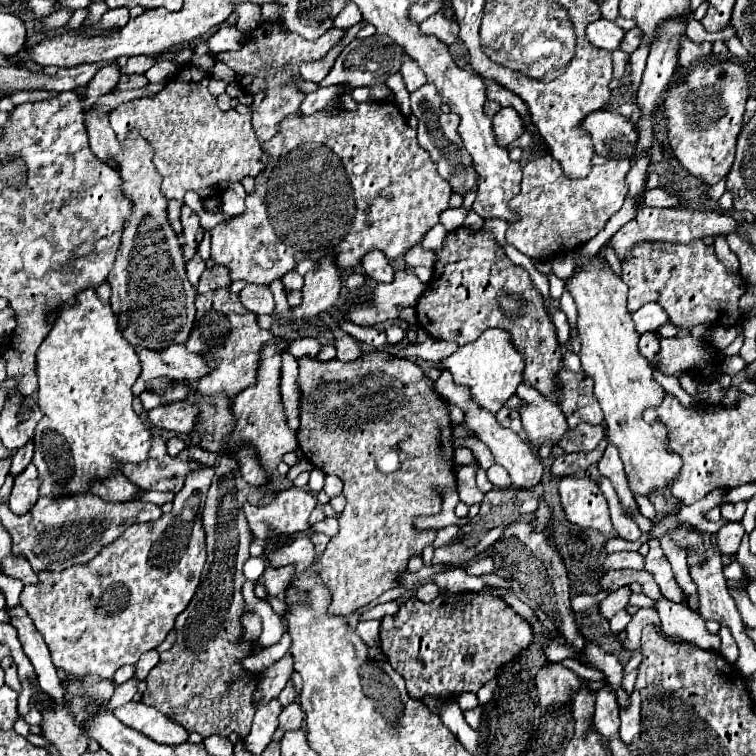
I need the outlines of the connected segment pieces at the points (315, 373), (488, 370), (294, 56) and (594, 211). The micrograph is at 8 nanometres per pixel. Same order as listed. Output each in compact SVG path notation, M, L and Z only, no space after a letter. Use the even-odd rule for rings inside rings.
M378 350L366 352L354 362L342 362L338 358L328 362L310 356L298 358L298 446L316 468L344 482L344 496L348 500L340 514L340 532L330 538L322 558L310 568L310 572L316 572L326 588L330 588L330 614L334 616L348 616L398 584L400 576L406 572L408 560L412 556L422 556L422 550L432 546L438 532L418 530L414 520L418 516L438 514L442 510L442 492L456 486L448 404L434 392L432 380L426 378L426 374L414 374L414 366L416 364L410 364L406 358L394 358ZM378 448L398 450L402 462L394 474L384 476L376 472Z
M488 328L472 344L460 346L452 356L442 360L442 366L452 372L456 384L464 384L470 388L472 398L478 406L492 414L496 414L504 406L504 402L516 392L524 372L522 356L514 350L514 344L510 344L510 336L506 336L506 332L498 328Z
M262 22L262 36L254 36L246 40L240 50L224 54L224 62L236 72L236 80L246 94L254 96L258 92L266 92L260 106L251 111L252 127L260 142L270 140L276 134L276 124L288 114L298 112L302 100L306 98L306 94L298 88L298 82L304 82L302 76L298 76L298 64L306 60L320 60L326 52L330 52L330 48L334 48L334 44L342 42L344 34L346 30L342 28L330 28L324 36L310 42L282 28L282 22Z
M542 154L524 166L524 178L520 194L510 200L510 210L518 214L518 220L508 224L506 244L514 246L522 254L538 260L550 260L562 252L576 250L586 240L594 238L606 224L606 220L618 212L628 194L624 176L630 168L626 158L608 160L593 166L582 180L566 178L560 164Z

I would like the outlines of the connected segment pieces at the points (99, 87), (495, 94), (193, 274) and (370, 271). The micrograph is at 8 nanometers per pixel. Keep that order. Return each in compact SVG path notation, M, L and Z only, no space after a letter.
M108 64L102 70L98 70L94 80L90 80L90 84L86 84L86 96L82 100L84 108L88 110L98 100L98 96L108 94L116 86L118 78L120 78L120 70L116 64Z
M486 82L486 98L498 102L500 106L512 106L514 110L518 110L518 112L522 114L524 120L526 120L526 116L528 116L528 112L526 112L526 110L528 110L526 104L524 104L514 92L502 88L502 86L496 84L496 82Z
M196 254L188 264L186 264L186 270L188 270L188 280L190 280L190 284L196 288L198 286L198 280L200 280L200 274L204 272L204 268L206 268L206 264L202 262L202 258Z
M374 250L374 252L370 252L364 258L366 260L362 260L362 268L366 270L366 274L372 280L376 280L376 282L390 282L390 280L394 280L394 268L386 260L386 256L382 256L382 252Z

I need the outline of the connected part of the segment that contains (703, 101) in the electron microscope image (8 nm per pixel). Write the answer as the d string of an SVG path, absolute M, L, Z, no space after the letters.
M738 60L698 64L688 72L688 82L670 88L664 98L668 138L676 158L692 176L716 184L730 172L746 100L748 72Z

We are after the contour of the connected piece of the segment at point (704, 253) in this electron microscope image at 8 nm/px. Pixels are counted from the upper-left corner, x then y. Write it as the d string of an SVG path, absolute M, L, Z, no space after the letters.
M694 240L690 244L656 242L650 248L634 250L622 262L622 280L628 286L628 310L636 312L646 302L660 304L670 322L682 328L696 324L734 326L738 322L738 300L746 292L740 274L728 272L714 254L714 246Z

